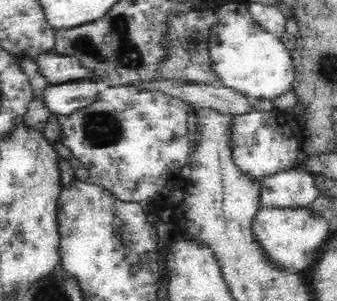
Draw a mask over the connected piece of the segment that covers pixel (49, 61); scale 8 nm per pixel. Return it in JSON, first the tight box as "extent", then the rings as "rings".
{"extent":[34,51,94,85],"rings":[[[44,51],[34,57],[40,75],[50,85],[80,78],[94,78],[88,69],[74,57],[59,55],[53,51]]]}

